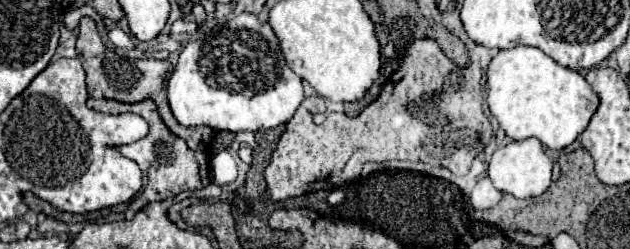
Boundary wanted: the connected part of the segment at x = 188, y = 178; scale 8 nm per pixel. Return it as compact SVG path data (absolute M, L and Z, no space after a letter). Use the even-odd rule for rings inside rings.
M88 98L86 104L94 110L106 110L110 114L120 114L120 112L134 112L140 114L148 124L150 124L150 132L138 140L136 144L126 144L126 146L118 146L118 150L132 158L134 162L140 164L142 172L144 172L144 186L142 190L130 200L130 210L138 212L142 206L146 206L148 202L154 200L166 200L172 198L176 194L180 194L182 190L198 190L202 188L202 178L200 178L200 165L202 162L206 164L206 156L202 161L196 160L196 152L188 148L188 144L178 138L176 134L172 134L168 130L168 126L164 124L164 120L158 116L156 112L156 104L152 100L142 100L142 102L134 102L134 104L124 104L118 100L106 100L106 98Z

